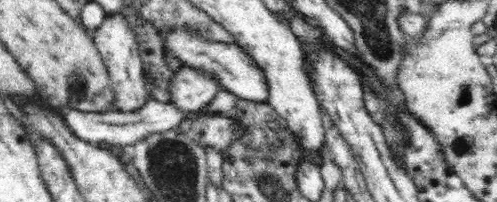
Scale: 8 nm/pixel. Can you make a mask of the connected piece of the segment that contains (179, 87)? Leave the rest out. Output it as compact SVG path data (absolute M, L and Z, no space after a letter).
M182 66L174 72L169 83L171 103L181 112L197 113L203 110L221 90L217 78L189 66Z

